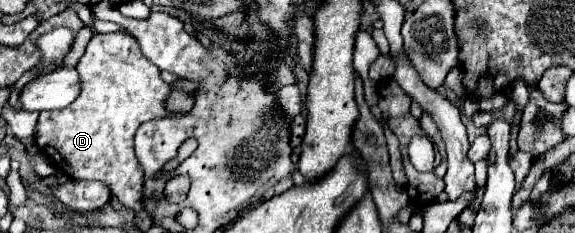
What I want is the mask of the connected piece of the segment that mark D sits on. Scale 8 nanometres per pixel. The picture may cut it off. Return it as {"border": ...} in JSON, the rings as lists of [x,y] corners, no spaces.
{"border":[[[127,32],[93,36],[87,44],[85,54],[77,62],[77,72],[83,82],[83,90],[77,102],[69,104],[63,110],[43,112],[39,116],[37,144],[45,152],[45,156],[57,166],[57,170],[67,172],[75,180],[101,180],[109,184],[113,196],[117,196],[121,204],[139,212],[143,210],[143,168],[133,150],[133,136],[143,122],[173,114],[165,108],[171,86],[161,80],[161,70],[143,56],[137,40]]]}

